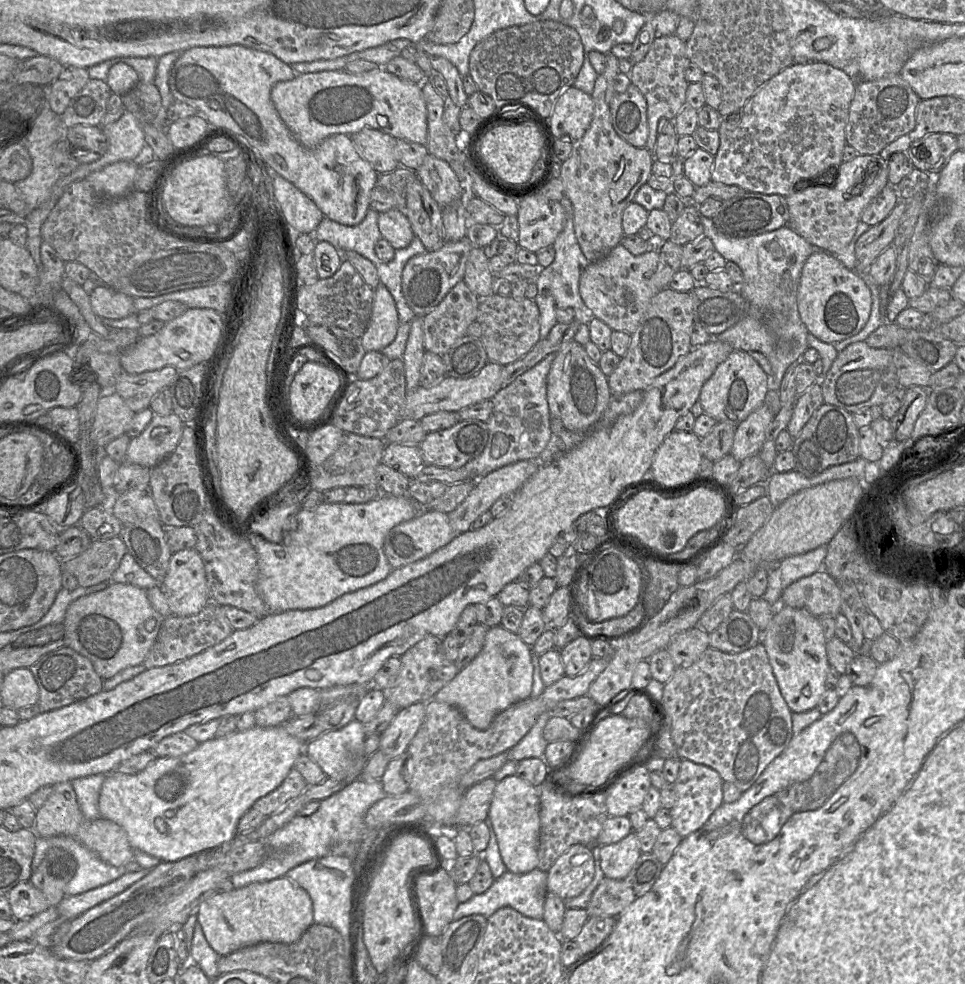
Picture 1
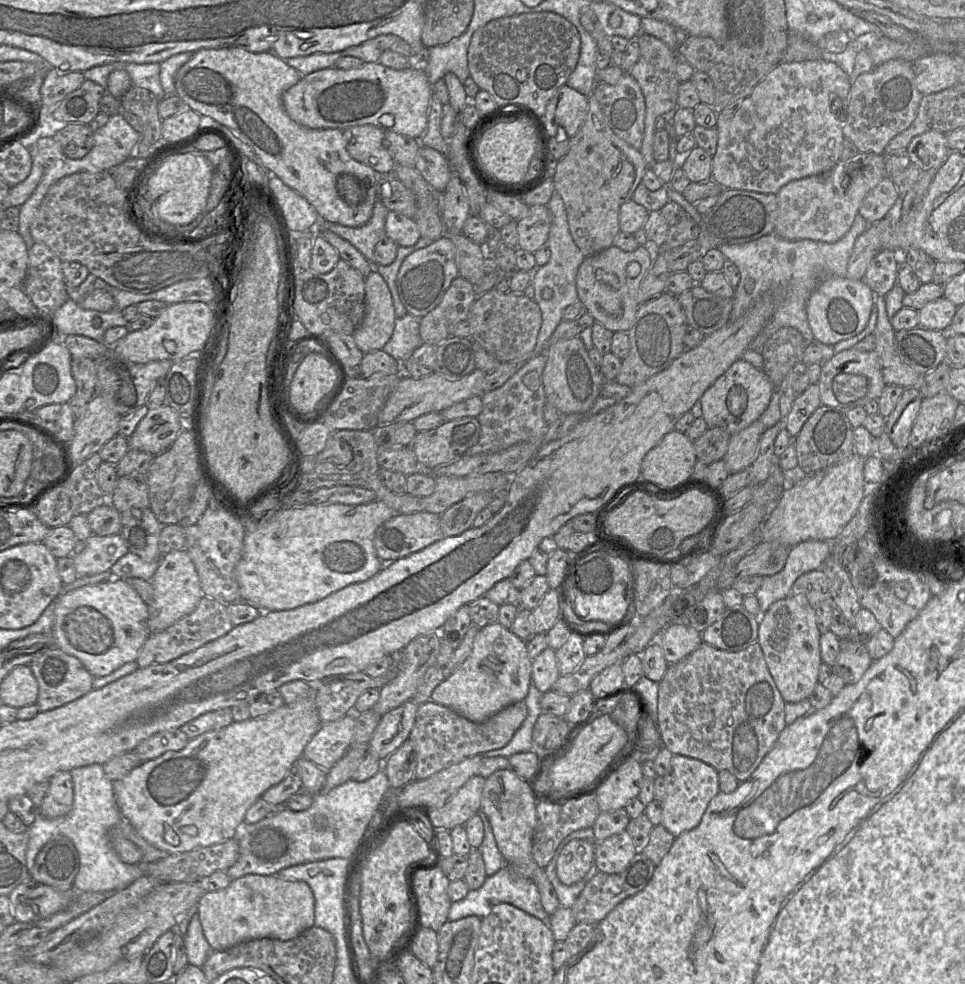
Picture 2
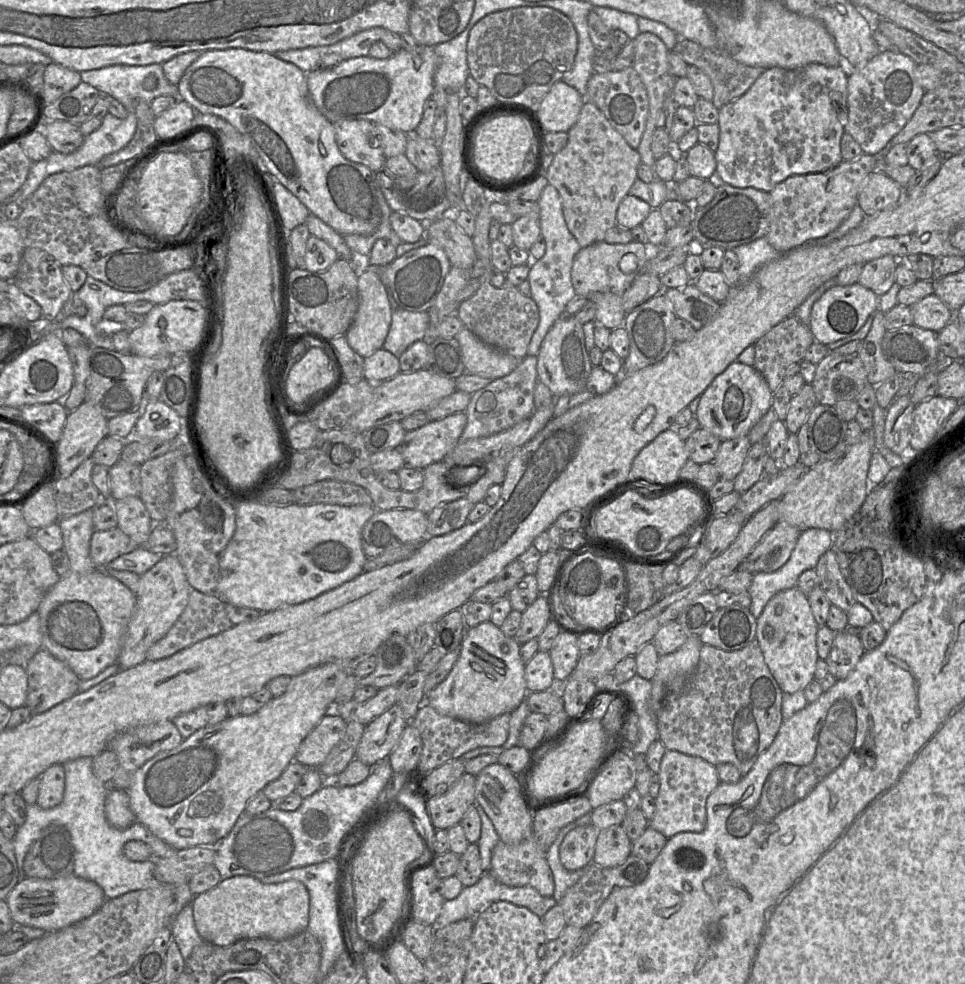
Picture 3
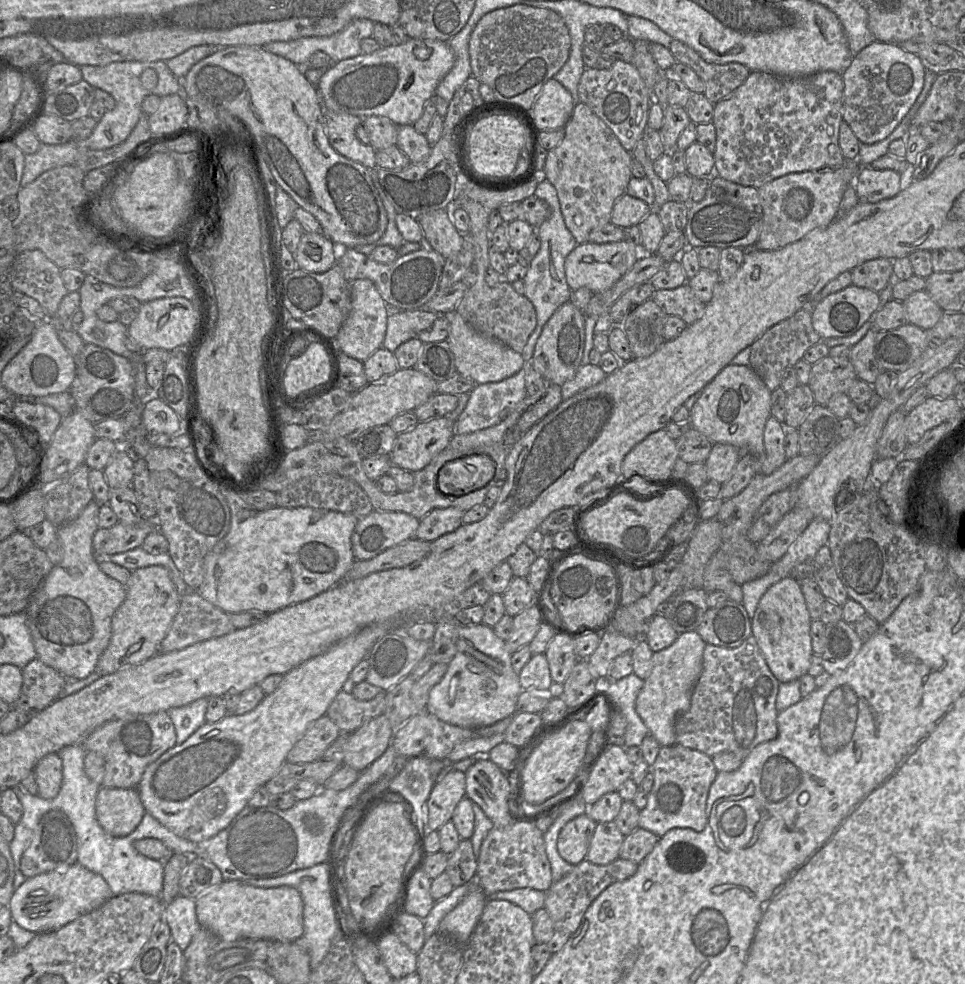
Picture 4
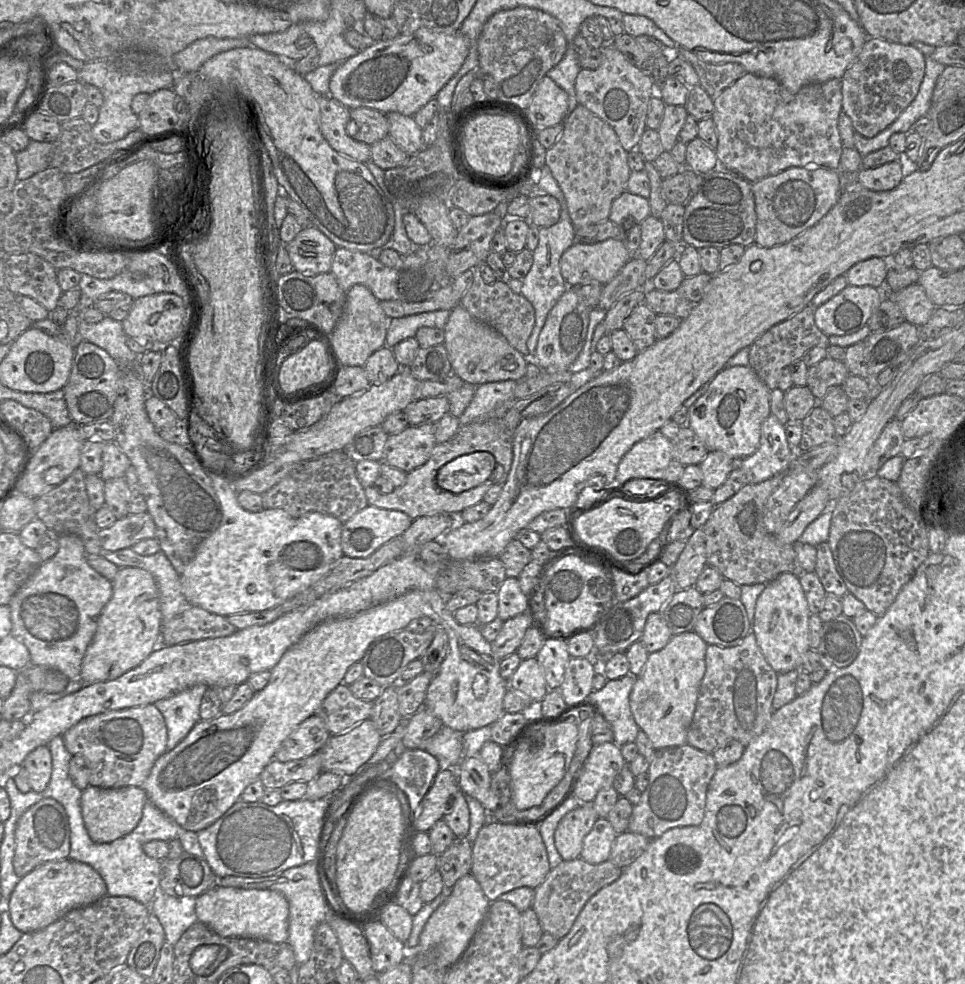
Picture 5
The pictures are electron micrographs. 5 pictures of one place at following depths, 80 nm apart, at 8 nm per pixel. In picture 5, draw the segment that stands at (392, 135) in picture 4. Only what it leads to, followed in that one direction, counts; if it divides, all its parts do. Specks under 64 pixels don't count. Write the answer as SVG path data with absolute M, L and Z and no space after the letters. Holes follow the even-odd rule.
M370 108L350 109L347 134L356 141L372 145L389 136L386 114Z

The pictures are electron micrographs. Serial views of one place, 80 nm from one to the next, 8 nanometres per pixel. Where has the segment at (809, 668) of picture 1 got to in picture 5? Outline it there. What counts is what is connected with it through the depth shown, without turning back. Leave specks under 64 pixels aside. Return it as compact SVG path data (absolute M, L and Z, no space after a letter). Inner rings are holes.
M781 573L766 583L759 595L754 612L753 633L763 656L777 674L801 670L804 656L810 649L810 614L799 578L792 573Z

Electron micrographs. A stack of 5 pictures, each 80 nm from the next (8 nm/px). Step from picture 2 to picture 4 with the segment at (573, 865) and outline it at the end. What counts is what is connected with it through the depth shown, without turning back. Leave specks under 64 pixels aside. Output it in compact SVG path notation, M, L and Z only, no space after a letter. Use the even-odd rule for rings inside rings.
M588 814L569 821L560 831L557 850L568 864L577 865L586 859L596 822Z

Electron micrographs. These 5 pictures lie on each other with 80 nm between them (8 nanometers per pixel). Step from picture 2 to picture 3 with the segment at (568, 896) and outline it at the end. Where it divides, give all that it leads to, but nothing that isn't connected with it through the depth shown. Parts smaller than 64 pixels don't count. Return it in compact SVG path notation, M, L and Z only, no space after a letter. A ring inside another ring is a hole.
M591 813L586 814L576 821L563 827L549 850L546 852L546 860L550 867L554 880L553 898L558 901L563 897L566 890L574 885L586 872L587 868L582 868L577 871L566 870L559 858L559 847L567 833L578 826L592 824Z

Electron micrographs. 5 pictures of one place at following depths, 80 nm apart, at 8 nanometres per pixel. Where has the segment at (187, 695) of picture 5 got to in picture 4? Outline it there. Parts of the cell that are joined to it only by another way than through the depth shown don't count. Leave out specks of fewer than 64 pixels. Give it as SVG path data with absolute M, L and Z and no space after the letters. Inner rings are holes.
M201 698L188 705L166 711L174 724L177 744L182 744L206 722L206 710L207 698Z

